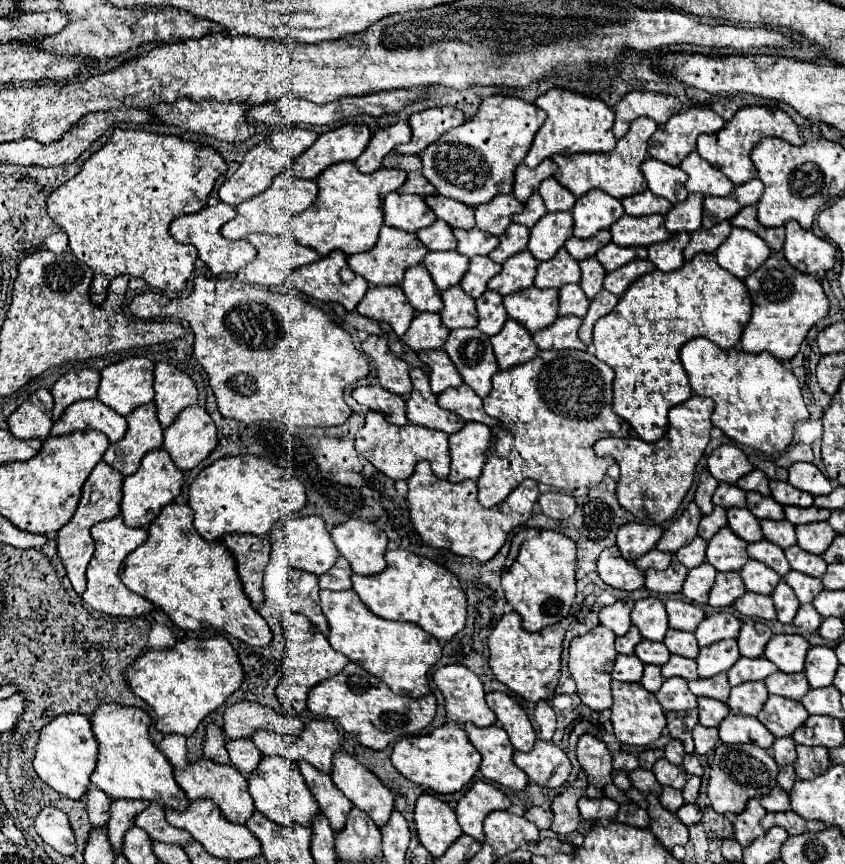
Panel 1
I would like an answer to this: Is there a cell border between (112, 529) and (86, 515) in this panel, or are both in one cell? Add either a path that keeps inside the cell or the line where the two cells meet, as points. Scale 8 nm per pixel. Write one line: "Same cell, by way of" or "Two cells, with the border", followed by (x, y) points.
Two cells, with the border (81, 595), (86, 589), (86, 570), (95, 550), (94, 541), (91, 537), (92, 526), (98, 522), (111, 520), (121, 515)

